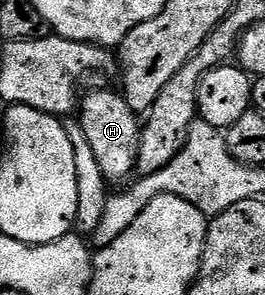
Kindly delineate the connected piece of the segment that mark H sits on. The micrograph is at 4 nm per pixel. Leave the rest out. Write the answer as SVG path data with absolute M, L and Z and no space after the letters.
M116 89L113 90L89 90L86 94L84 91L79 102L79 119L83 133L95 154L95 164L99 164L99 168L102 169L102 176L109 184L121 182L129 173L134 173L137 165L137 153L141 151L141 132L143 129L138 115L134 114L124 97Z

